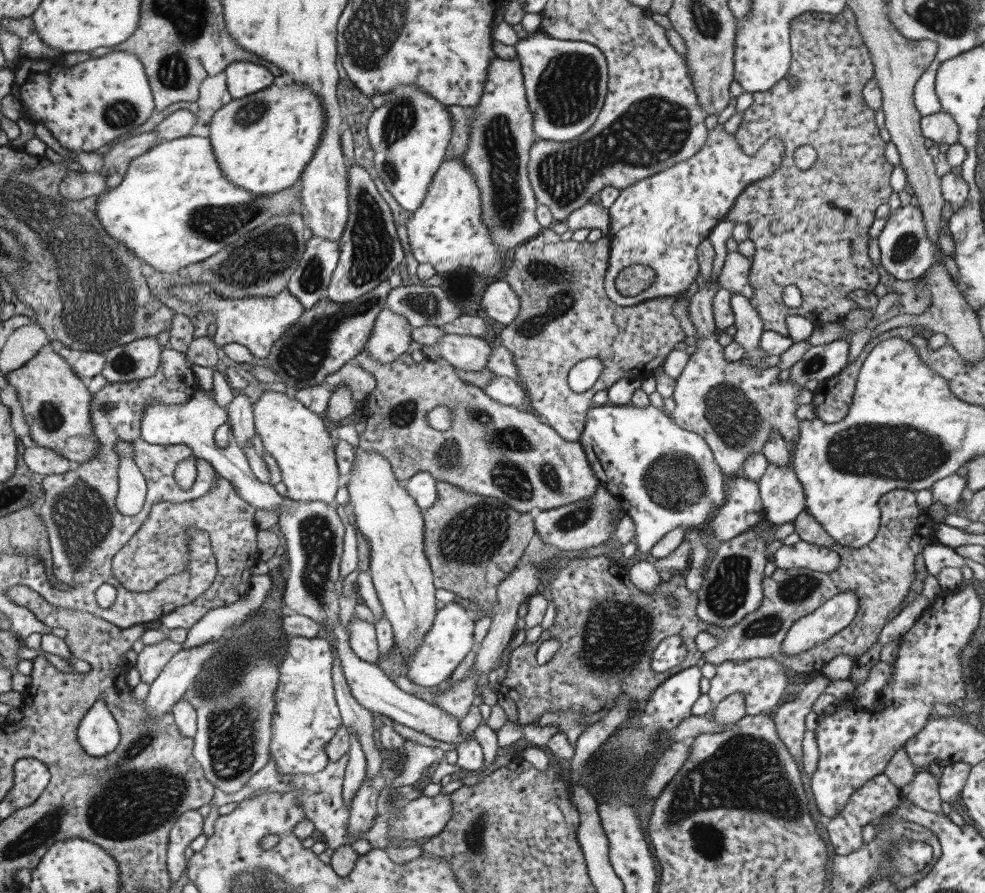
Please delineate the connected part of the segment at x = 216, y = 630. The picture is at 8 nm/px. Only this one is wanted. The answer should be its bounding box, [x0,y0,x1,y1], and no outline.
[182,574,272,649]

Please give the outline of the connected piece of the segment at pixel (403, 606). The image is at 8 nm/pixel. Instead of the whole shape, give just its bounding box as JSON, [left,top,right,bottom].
[348,448,436,675]

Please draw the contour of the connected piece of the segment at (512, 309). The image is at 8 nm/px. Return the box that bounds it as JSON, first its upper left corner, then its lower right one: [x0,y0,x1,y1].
[480,279,521,327]

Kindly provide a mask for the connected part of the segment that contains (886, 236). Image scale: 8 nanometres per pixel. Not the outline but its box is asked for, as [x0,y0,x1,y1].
[877,204,934,280]

